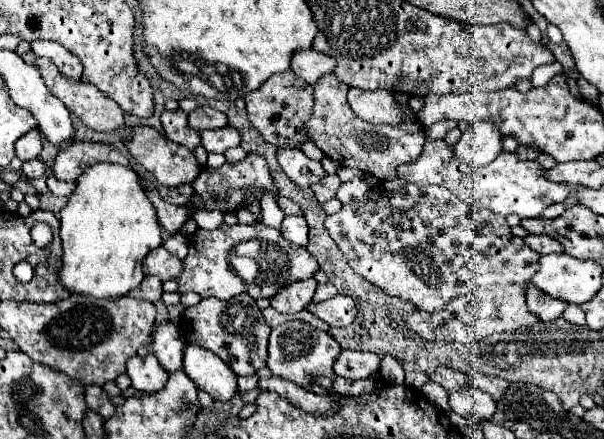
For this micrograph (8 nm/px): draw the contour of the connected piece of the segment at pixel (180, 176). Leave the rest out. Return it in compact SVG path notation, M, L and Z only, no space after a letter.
M135 126L133 132L129 136L125 136L123 140L125 140L125 146L127 146L129 154L133 154L133 158L139 164L143 164L149 172L153 172L157 182L163 184L163 186L179 186L183 182L193 182L201 172L201 168L199 168L191 150L187 150L181 144L171 142L163 132L159 132L151 126Z

